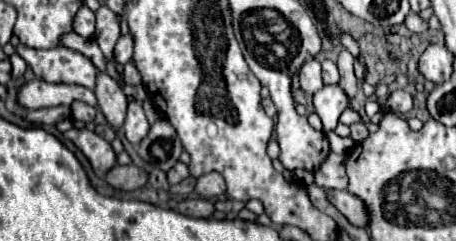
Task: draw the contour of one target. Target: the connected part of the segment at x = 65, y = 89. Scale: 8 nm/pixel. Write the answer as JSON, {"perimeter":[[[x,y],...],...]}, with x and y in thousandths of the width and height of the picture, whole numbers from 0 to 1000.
{"perimeter":[[[72,328],[50,344],[37,386],[37,427],[55,452],[94,452],[121,436],[156,436],[160,419],[182,419],[200,444],[213,444],[208,386],[178,353],[143,353],[143,344],[103,344],[94,328]]]}

